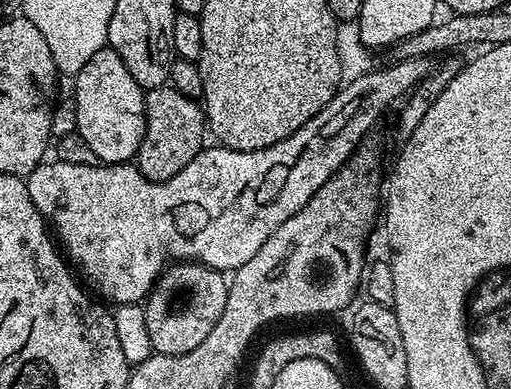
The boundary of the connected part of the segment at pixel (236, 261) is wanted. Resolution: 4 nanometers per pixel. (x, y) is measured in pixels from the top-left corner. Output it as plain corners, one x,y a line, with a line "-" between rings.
398,58
394,60
391,66
386,66
383,70
370,70
367,74
362,74
359,78
352,79
350,83
347,81
339,89
338,93
334,95
332,101
316,116
312,116
312,120
308,120
308,124
304,124
296,132
292,132
292,136
288,136
284,140
280,140
263,150
233,150
221,144
214,144
211,150
209,147
200,151
184,169
176,172
176,176
172,176
172,180
164,180
163,182
148,180
140,173
137,165
134,164
85,166
84,164
68,164
67,162
57,160
46,160
43,161
42,165
37,166
25,179
28,196
32,196
32,204
36,204
36,208
42,213
42,217
46,219
49,229
52,231
53,237
60,243
65,257
75,267
78,265
82,269
83,275
81,274
81,277
83,279
86,277
94,285
95,291
93,290
93,293
95,295
103,294
107,298
107,300
105,299
107,303
114,302
113,304
118,306
127,306
133,302
141,303
146,295
149,294
150,289
154,287
154,283
158,281
162,271
175,260
178,262
201,262
204,266
211,266
212,269
223,272
233,272
239,270
244,264
248,264
248,260
252,260
252,256
256,256
257,250
260,249
260,244
264,244
264,240
268,240
268,236
272,236
272,232
276,232
276,228
280,228
280,224
284,224
284,220
288,220
288,216
296,216
296,212
300,212
300,208
304,208
304,204
308,204
308,200
312,200
312,196
320,187
339,168
346,165
347,160
354,155
355,150
363,145
365,138
362,137
381,120
382,113
394,101
397,103
403,96
409,95
415,86
421,84
428,77
431,69
432,62
430,58

